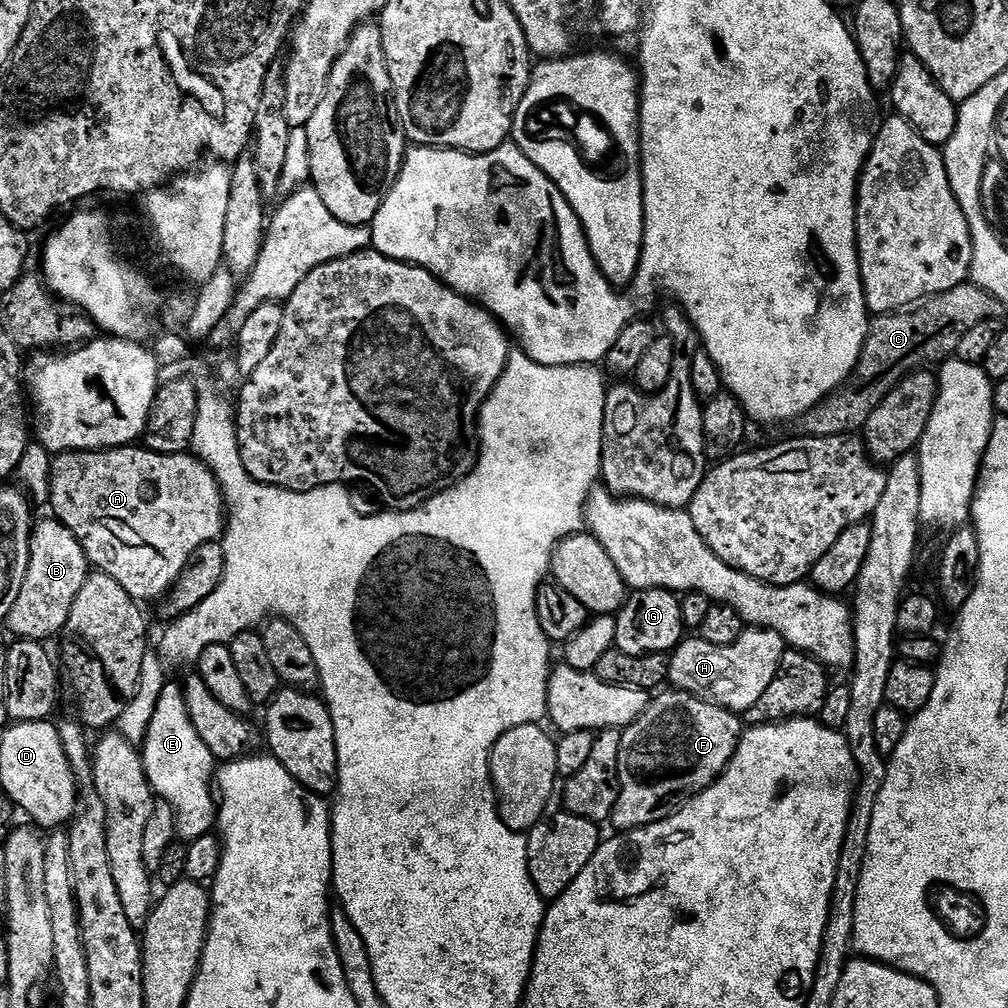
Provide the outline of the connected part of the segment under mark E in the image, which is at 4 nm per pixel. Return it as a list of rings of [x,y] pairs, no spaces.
[[[165,683],[158,706],[154,706],[154,718],[150,718],[150,730],[142,742],[142,755],[148,785],[176,811],[179,839],[191,842],[211,833],[218,824],[218,800],[214,795],[214,773],[218,764],[206,742],[198,738],[198,730],[194,730],[188,700],[179,683]]]

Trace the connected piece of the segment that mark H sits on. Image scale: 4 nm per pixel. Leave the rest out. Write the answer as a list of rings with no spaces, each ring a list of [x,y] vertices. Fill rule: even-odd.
[[[755,626],[745,630],[738,638],[738,642],[730,646],[714,646],[699,638],[693,638],[693,640],[685,638],[671,653],[672,665],[668,678],[673,689],[689,692],[706,702],[714,702],[718,706],[729,708],[731,712],[746,714],[754,706],[754,702],[758,702],[758,698],[762,698],[762,694],[766,694],[770,682],[774,682],[785,651],[784,639],[777,632]]]

